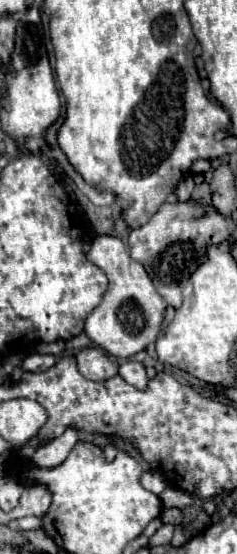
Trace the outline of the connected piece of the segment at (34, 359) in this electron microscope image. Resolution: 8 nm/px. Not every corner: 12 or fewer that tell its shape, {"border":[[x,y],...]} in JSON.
{"border":[[33,353],[21,363],[25,371],[47,371],[55,355]]}

